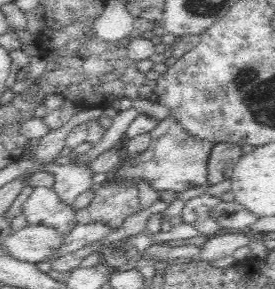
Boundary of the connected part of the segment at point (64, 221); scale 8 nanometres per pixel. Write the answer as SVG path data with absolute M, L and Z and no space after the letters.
M35 187L34 192L24 201L20 216L30 226L46 226L58 231L62 238L79 225L78 210L64 202L53 189Z

